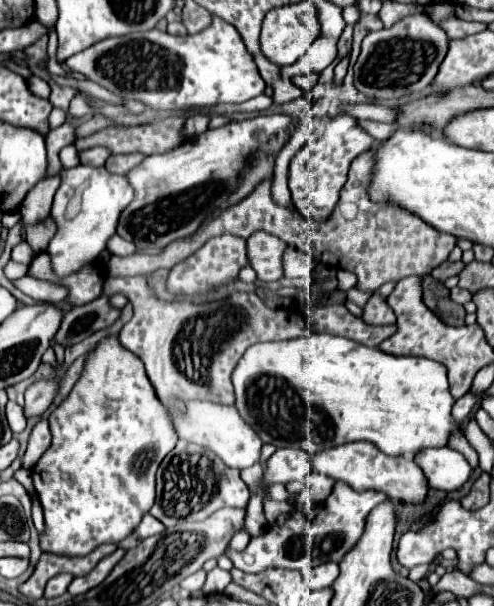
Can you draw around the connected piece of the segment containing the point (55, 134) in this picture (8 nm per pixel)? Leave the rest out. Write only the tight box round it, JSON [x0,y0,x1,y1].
[45,122,75,178]

